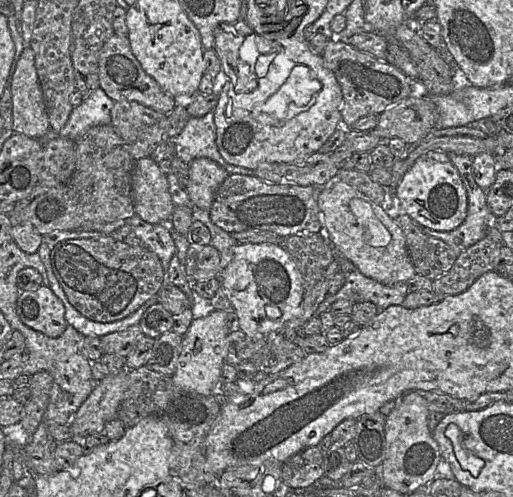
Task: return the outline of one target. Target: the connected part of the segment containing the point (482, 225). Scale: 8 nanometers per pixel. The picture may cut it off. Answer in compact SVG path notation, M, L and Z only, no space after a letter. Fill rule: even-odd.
M446 153L457 168L465 185L468 209L465 220L452 231L431 229L432 237L441 239L448 244L456 256L487 236L493 216L487 204L486 190L474 180L472 173L472 156L466 154Z

